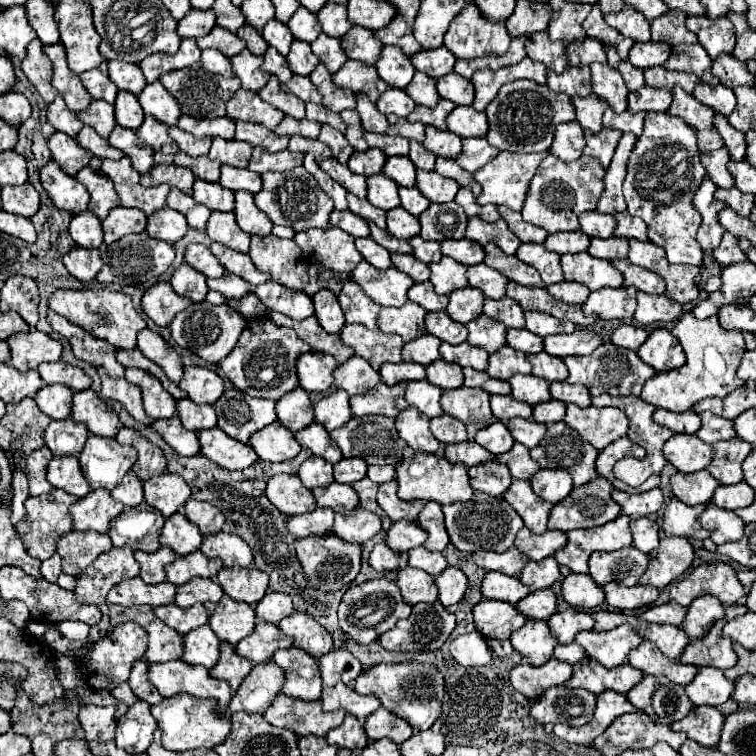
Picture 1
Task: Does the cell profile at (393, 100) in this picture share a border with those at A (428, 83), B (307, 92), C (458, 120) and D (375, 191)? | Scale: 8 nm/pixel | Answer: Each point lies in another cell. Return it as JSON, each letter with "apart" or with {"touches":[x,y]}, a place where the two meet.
{"A":{"touches":[410,96]},"B":"apart","C":"apart","D":"apart"}

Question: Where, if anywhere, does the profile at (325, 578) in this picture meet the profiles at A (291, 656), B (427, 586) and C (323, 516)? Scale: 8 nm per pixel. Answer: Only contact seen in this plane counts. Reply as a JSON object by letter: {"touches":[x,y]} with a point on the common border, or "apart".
{"A":"apart","B":"apart","C":{"touches":[313,536]}}

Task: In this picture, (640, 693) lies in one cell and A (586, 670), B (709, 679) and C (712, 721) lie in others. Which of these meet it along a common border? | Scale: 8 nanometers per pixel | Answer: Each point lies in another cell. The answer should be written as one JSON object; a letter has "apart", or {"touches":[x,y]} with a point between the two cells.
{"A":{"touches":[636,684]},"B":{"touches":[689,697]},"C":{"touches":[684,716]}}

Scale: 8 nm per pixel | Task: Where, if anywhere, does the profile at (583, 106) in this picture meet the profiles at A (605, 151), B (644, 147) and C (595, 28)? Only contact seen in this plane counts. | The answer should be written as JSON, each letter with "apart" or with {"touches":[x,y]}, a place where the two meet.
{"A":{"touches":[593,131]},"B":"apart","C":"apart"}

